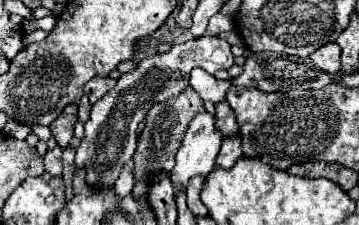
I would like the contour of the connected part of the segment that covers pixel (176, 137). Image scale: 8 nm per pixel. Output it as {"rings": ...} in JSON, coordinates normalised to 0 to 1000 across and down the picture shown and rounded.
{"rings":[[[521,391],[510,400],[510,418],[499,418],[493,436],[471,436],[460,453],[443,453],[443,462],[426,462],[421,489],[409,498],[409,551],[404,551],[404,578],[382,631],[382,667],[376,667],[376,836],[370,836],[370,862],[382,880],[393,880],[393,898],[409,889],[409,836],[415,836],[415,791],[443,764],[443,756],[482,756],[487,738],[487,684],[499,667],[499,640],[504,640],[504,613],[521,578],[521,551],[526,533],[543,516],[543,507],[560,507],[571,480],[565,480],[565,444],[554,436],[554,418],[538,400],[538,391]]]}

